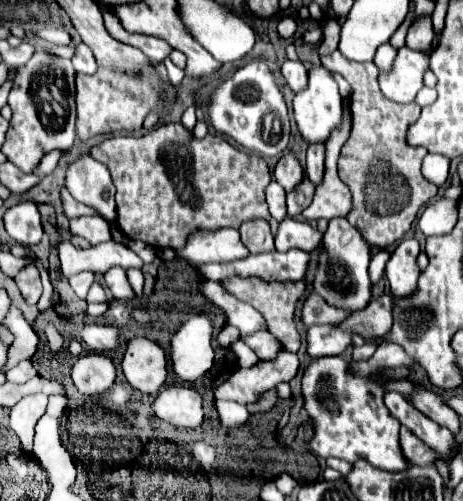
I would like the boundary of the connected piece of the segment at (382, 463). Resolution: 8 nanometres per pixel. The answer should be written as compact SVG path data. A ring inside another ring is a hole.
M341 356L317 358L303 374L305 410L313 424L311 452L321 458L341 458L347 462L367 460L371 466L401 472L407 460L399 448L401 424L387 412L383 404L383 370L371 376L357 376L349 370L349 362Z

